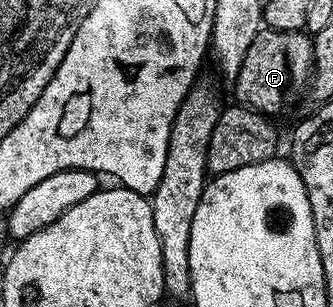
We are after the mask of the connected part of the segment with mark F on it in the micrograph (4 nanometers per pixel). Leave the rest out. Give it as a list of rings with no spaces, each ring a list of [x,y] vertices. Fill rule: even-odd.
[[[267,26],[261,27],[258,38],[254,38],[250,50],[246,50],[246,59],[242,62],[242,70],[238,70],[236,75],[234,81],[235,103],[245,108],[252,108],[255,112],[263,112],[269,118],[276,118],[279,112],[286,111],[288,104],[294,103],[303,92],[305,95],[309,91],[312,78],[312,59],[314,58],[312,42],[313,37],[303,30],[291,32],[290,30],[274,30]]]

